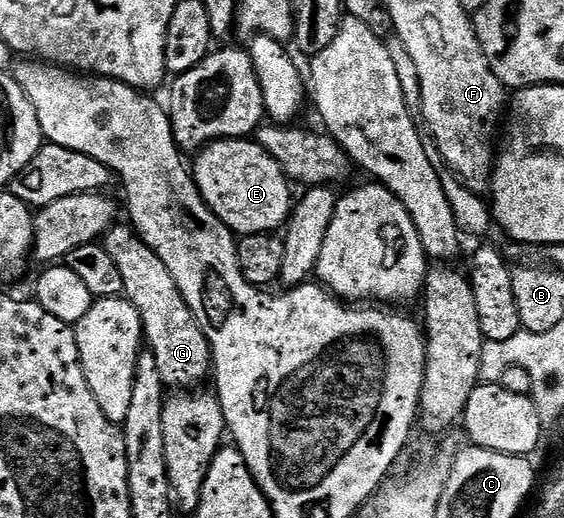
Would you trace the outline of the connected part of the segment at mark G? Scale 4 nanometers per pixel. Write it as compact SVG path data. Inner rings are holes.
M124 226L110 227L103 236L103 246L107 253L111 253L111 261L119 265L119 273L123 273L124 298L131 300L135 309L139 309L141 323L145 327L144 342L157 358L159 374L166 388L200 388L201 382L210 378L213 366L213 349L209 346L209 338L191 313L187 301L183 301L183 293L179 293L179 285L175 285L171 269L159 261L159 257L141 240L132 226Z

